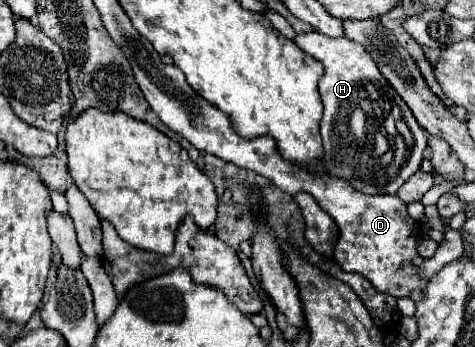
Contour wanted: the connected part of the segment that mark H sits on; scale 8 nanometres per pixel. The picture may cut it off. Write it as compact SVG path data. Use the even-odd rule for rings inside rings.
M321 32L297 34L293 42L325 66L325 76L319 80L319 94L325 108L321 136L327 174L351 182L351 186L365 194L395 194L419 170L427 148L427 134L413 118L409 106L405 106L403 98L381 76L373 58L357 42L329 38ZM381 136L385 136L387 150L391 152L389 160Z

